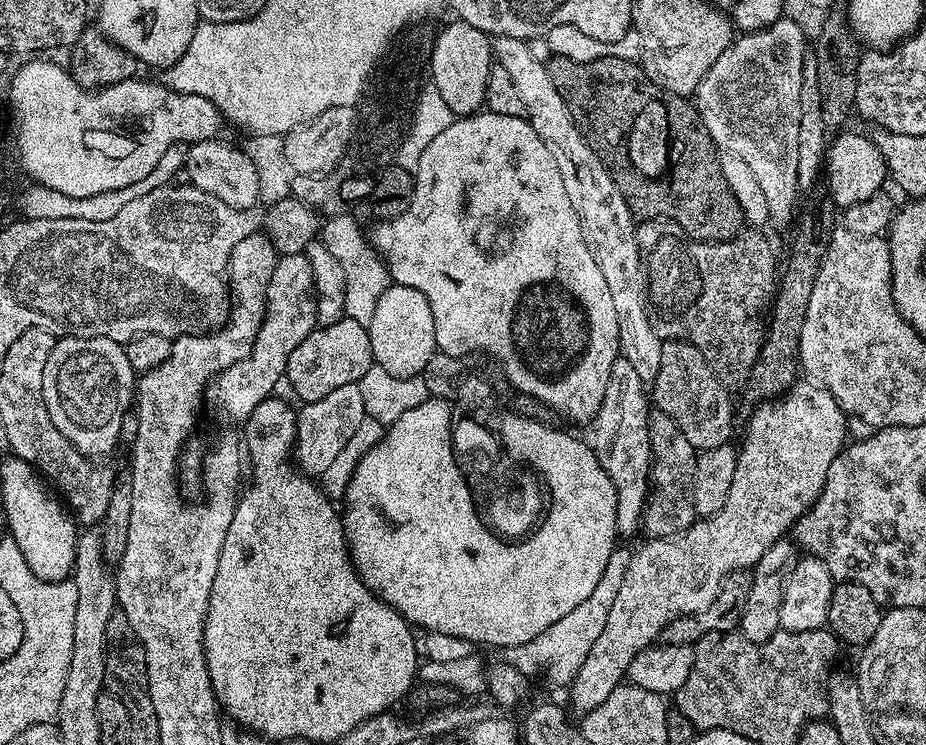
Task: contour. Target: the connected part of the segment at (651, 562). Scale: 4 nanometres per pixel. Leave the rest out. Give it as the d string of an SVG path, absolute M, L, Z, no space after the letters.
M797 382L779 398L761 403L754 408L752 416L746 421L746 427L748 427L748 429L744 432L744 445L739 445L736 453L734 482L730 482L730 494L726 498L726 506L722 506L722 510L718 510L718 514L697 519L696 523L691 524L681 535L667 536L661 540L645 539L643 541L645 544L642 545L640 549L635 549L635 551L631 553L629 566L626 569L626 576L622 581L618 596L610 609L610 614L607 615L606 626L603 627L602 634L595 639L595 643L591 647L590 652L586 655L585 662L583 662L581 669L577 672L577 676L574 677L571 682L572 704L577 708L577 713L583 714L589 712L590 710L594 710L594 706L606 702L607 696L610 695L618 685L625 683L630 662L634 662L634 658L641 650L653 647L653 645L661 639L660 631L662 631L667 624L675 625L683 616L693 616L696 612L706 611L706 609L715 602L717 596L720 595L723 581L729 579L733 574L740 574L745 570L755 569L757 562L762 558L762 554L766 554L769 546L781 539L781 537L785 535L784 531L786 531L787 528L789 531L820 496L820 491L824 489L824 483L826 482L826 474L830 474L830 462L834 462L834 458L838 458L838 454L845 448L846 441L849 439L847 436L848 423L850 423L850 420L838 406L835 398L833 398L825 388L820 387L820 385L815 382L804 383L808 384Z

